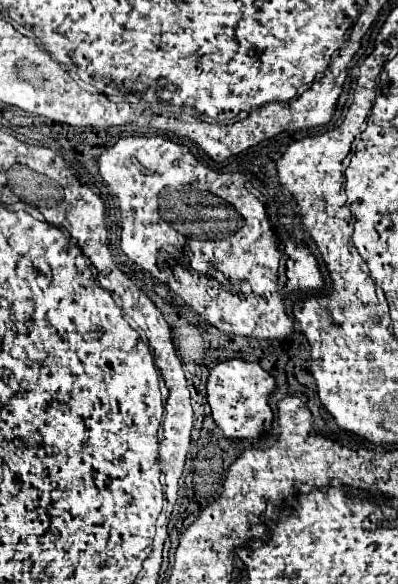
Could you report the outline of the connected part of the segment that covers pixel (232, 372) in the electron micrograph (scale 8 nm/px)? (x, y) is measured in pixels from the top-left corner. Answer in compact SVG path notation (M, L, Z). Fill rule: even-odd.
M231 359L219 363L211 371L207 379L207 401L213 413L213 421L223 429L227 439L257 441L265 431L271 431L273 411L269 407L269 399L275 387L275 377L257 363Z

